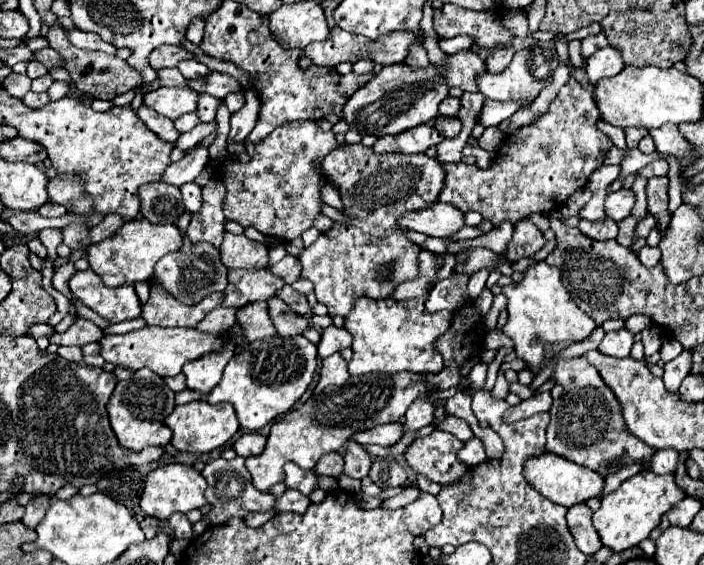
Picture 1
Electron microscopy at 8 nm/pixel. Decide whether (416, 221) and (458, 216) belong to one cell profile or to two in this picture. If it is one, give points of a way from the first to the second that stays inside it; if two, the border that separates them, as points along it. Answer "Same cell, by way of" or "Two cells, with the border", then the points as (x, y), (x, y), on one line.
Same cell, by way of (437, 223)

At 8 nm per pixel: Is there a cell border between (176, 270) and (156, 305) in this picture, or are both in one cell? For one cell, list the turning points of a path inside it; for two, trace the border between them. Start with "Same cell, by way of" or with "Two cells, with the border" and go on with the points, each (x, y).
Two cells, with the border (151, 284), (155, 282), (160, 283), (178, 301), (191, 306), (203, 301), (203, 298), (210, 293), (225, 291)

